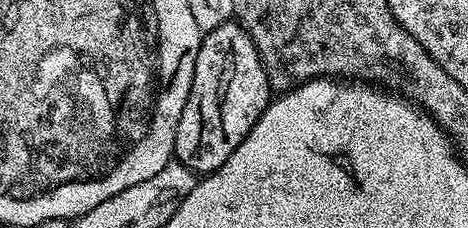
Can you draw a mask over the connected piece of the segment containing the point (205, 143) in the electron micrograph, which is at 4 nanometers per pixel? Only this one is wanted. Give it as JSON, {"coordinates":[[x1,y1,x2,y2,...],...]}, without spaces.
{"coordinates":[[232,19,203,34,203,42,197,51,197,63,193,67,189,99,185,99,185,111,181,111,181,119,177,123,174,160,192,169,196,175,214,173,225,163,225,159,229,159,229,155,233,155,233,151,237,151,237,147,241,147,245,135,249,135,272,100,273,90,263,60,259,57,253,39,238,21]]}

